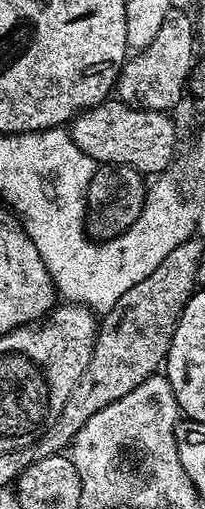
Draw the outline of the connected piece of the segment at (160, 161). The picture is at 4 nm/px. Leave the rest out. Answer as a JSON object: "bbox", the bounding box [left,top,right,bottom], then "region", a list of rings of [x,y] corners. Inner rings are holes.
{"bbox":[69,97,177,174],"region":[[[108,97],[95,107],[79,112],[69,124],[77,149],[94,159],[96,164],[113,163],[132,167],[141,173],[157,174],[170,166],[177,154],[175,123],[165,111],[146,111],[130,107],[117,97]]]}

